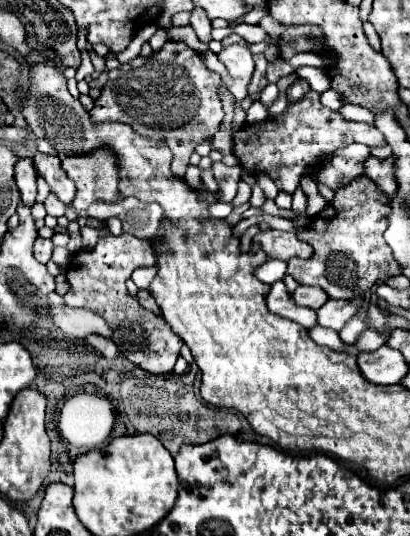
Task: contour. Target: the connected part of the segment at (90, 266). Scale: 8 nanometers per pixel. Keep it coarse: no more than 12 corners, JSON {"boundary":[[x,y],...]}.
{"boundary":[[125,232],[81,250],[65,304],[113,328],[119,350],[167,374],[183,340],[125,282],[153,264],[151,242]]}

